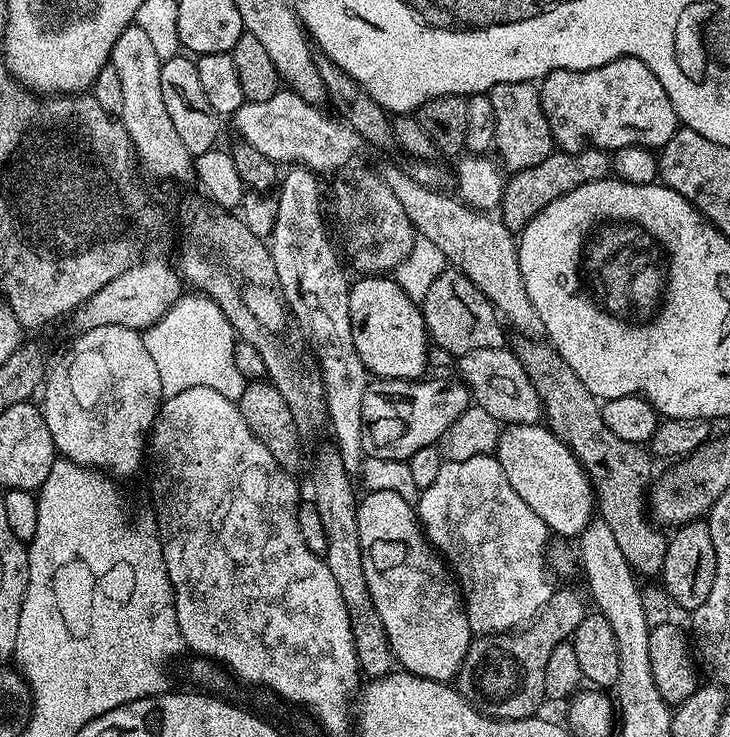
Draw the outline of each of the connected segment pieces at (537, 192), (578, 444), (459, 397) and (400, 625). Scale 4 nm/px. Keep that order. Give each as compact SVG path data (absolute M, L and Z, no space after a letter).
M583 148L580 152L552 151L542 158L538 166L530 166L521 172L513 172L504 181L504 193L498 209L499 219L514 234L523 232L524 228L550 202L562 198L562 194L570 194L570 190L578 190L578 186L586 186L590 182L607 180L613 175L611 155L603 148Z
M540 338L521 339L524 341L515 345L514 351L534 390L538 390L546 427L572 451L574 458L578 458L584 468L595 496L594 504L598 509L599 519L604 520L610 530L614 530L614 539L622 549L622 558L626 558L633 573L641 577L659 577L666 558L668 536L659 532L661 529L650 519L650 512L646 507L646 497L654 480L654 460L649 449L643 444L626 442L610 434L610 430L606 430L606 422L602 422L601 401L590 394L582 378L578 378L578 374L574 374L570 366L566 366L562 354L558 354L543 339L536 339Z
M430 378L425 380L400 379L373 379L363 398L365 414L365 430L363 444L365 455L376 458L388 458L391 461L407 461L418 450L433 447L448 433L461 414L471 407L472 399L468 387L463 381L453 378L452 381L444 378Z
M390 490L365 491L359 497L356 513L358 514L358 542L362 544L362 570L366 570L366 586L370 586L370 598L374 598L374 606L378 610L378 618L382 618L382 626L386 626L386 634L392 647L395 663L403 671L412 672L415 676L445 682L455 681L456 672L460 668L461 655L471 646L474 633L468 621L468 616L464 613L464 601L457 581L454 579L449 565L437 555L432 545L428 543L428 538L425 536L423 528L420 527L415 507L408 504L406 498L402 498L398 494L390 494Z

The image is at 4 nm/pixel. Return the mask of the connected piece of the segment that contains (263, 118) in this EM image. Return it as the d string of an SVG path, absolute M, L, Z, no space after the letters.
M281 90L274 94L274 98L266 98L266 102L246 102L231 117L230 124L236 127L236 132L243 143L254 146L258 154L266 154L266 158L276 161L280 166L303 166L317 174L323 172L339 173L343 164L348 164L360 152L362 141L360 135L349 126L343 118L324 113L323 107L307 104L298 93L291 90Z

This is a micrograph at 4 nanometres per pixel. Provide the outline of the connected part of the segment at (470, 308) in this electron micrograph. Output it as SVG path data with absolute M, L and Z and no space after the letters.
M451 266L445 267L444 272L438 274L438 278L434 278L434 282L430 282L430 291L422 302L422 311L424 313L424 325L431 343L435 347L437 344L444 352L453 352L453 357L462 357L470 350L505 347L505 325L502 323L494 305L486 298L486 294L482 294L482 290L478 290L478 286L474 286L474 282L470 282L470 278L466 278L466 274L457 272Z

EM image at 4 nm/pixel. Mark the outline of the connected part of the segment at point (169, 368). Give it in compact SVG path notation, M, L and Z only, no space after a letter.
M203 294L192 295L196 296L181 295L158 322L142 332L146 350L150 350L154 366L158 366L165 397L182 394L190 386L210 386L210 390L218 390L218 394L226 394L226 398L238 402L246 379L235 366L236 332L213 300Z

